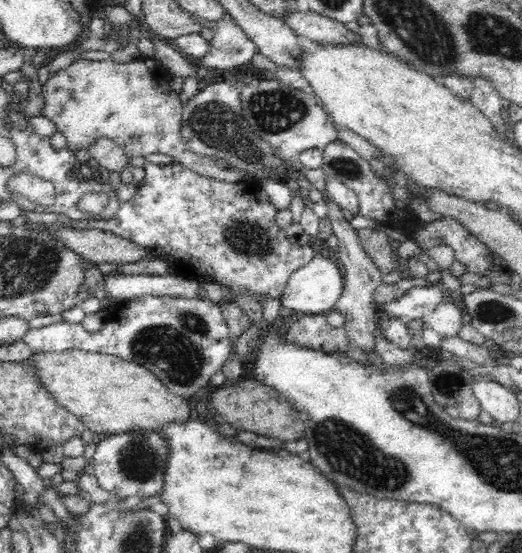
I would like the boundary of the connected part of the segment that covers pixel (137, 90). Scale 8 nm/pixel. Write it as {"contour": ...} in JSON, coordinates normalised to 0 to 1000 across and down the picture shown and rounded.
{"contour":[[[285,103],[274,110],[259,107],[243,116],[232,112],[182,110],[151,107],[113,127],[94,134],[86,152],[79,152],[82,174],[82,197],[79,210],[86,210],[105,224],[105,239],[117,239],[128,251],[126,268],[138,275],[169,271],[172,262],[190,250],[216,253],[238,278],[251,289],[282,278],[308,278],[335,288],[333,298],[352,298],[370,311],[391,315],[397,320],[414,320],[427,327],[466,327],[467,311],[406,289],[404,284],[370,277],[347,251],[347,206],[351,186],[343,183],[341,170],[328,159],[330,134],[320,128],[305,108]]]}

